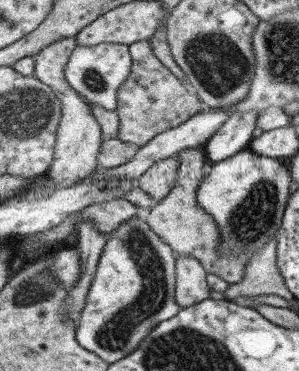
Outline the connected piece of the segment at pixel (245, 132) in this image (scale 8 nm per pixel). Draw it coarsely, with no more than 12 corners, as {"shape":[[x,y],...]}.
{"shape":[[237,111],[202,145],[208,165],[247,149],[258,111]]}

